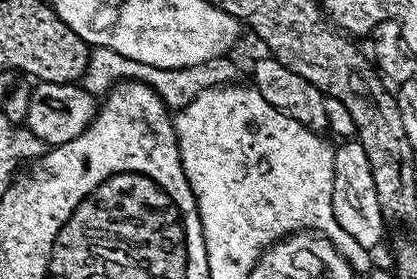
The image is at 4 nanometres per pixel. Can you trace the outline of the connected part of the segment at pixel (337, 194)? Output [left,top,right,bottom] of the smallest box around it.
[333,141,385,249]

